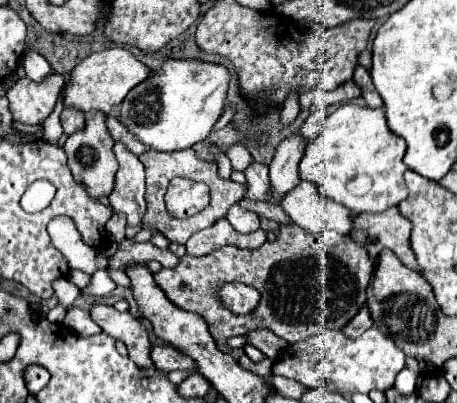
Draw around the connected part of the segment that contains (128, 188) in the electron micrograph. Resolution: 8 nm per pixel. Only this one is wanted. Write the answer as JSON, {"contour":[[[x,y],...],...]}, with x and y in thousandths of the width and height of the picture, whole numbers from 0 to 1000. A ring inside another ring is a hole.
{"contour":[[[252,355],[247,375],[260,404],[260,424],[252,469],[239,484],[239,504],[252,529],[278,538],[278,563],[313,563],[313,529],[317,529],[313,404],[265,355]]]}

